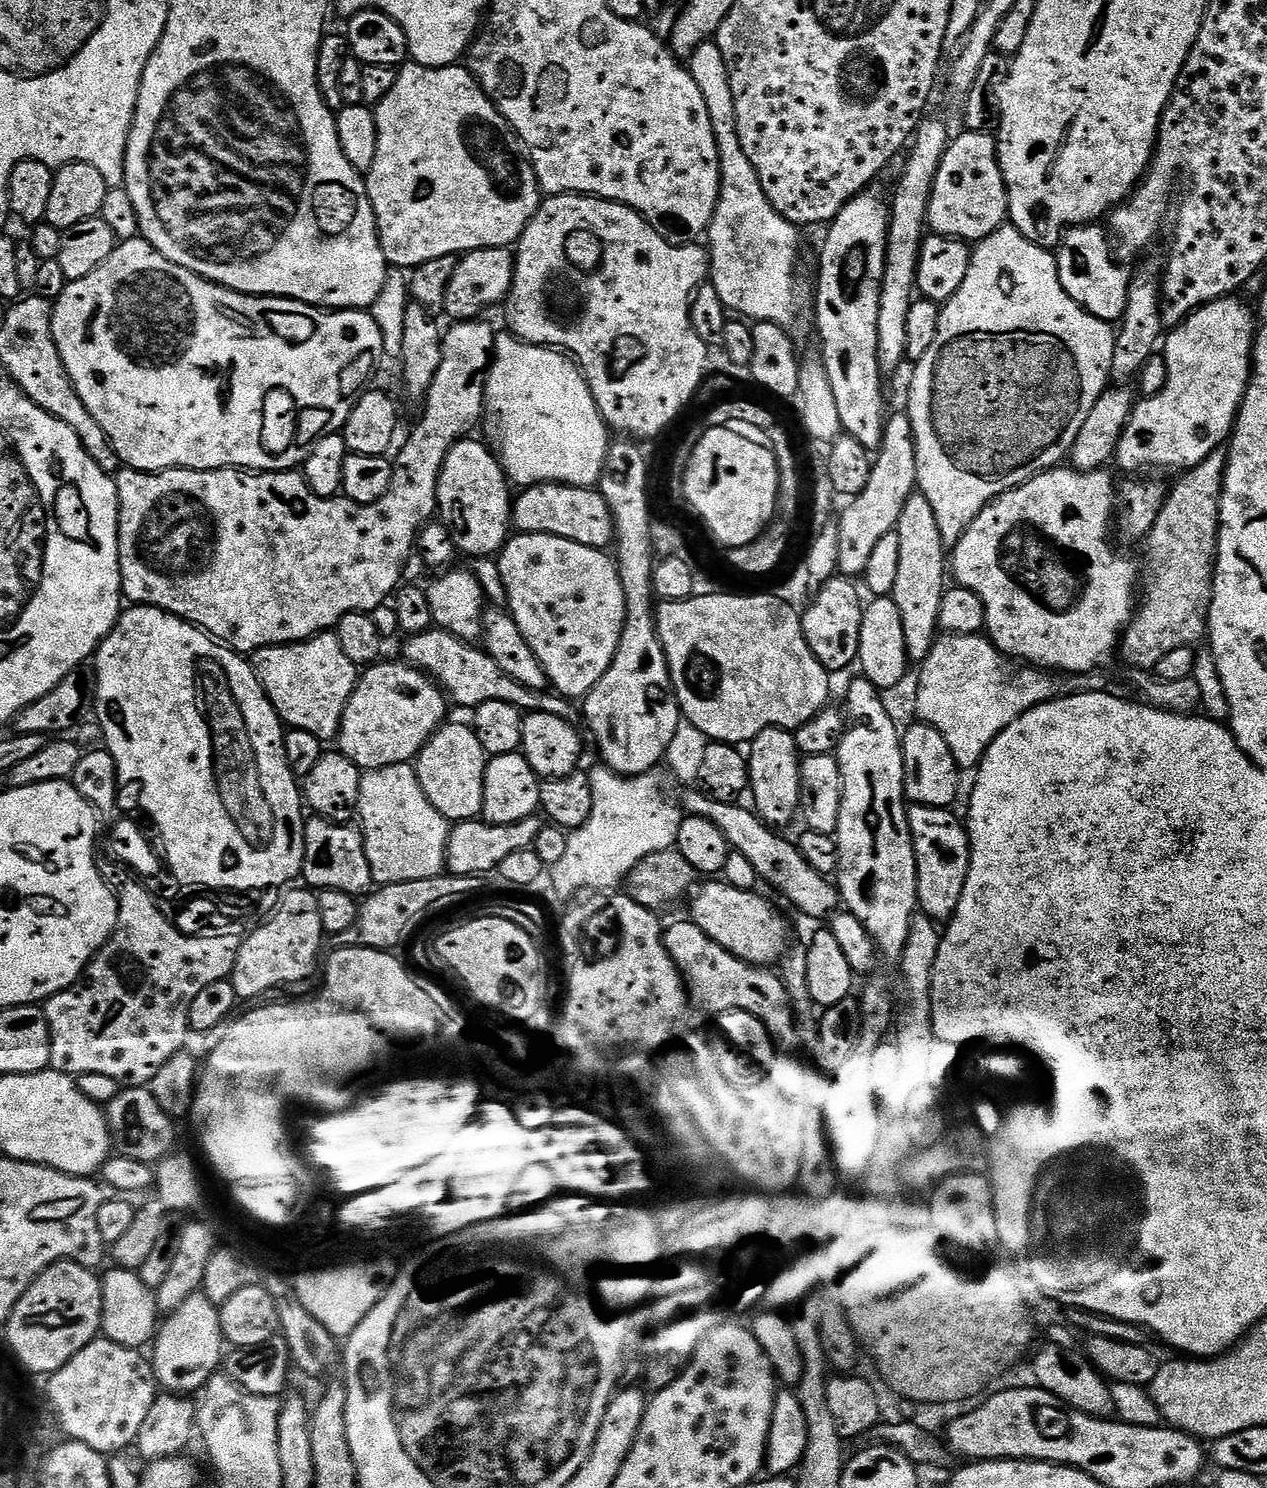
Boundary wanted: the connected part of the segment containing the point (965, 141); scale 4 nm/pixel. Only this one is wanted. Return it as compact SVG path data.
M961 131L961 136L949 143L946 154L938 166L938 174L934 178L934 190L930 194L930 206L928 207L927 227L937 236L954 236L958 240L967 240L969 242L979 242L985 240L993 230L999 228L1001 224L1008 220L1008 187L1004 185L1004 175L1000 169L1000 153L998 151L998 140L995 135L988 132L970 132Z

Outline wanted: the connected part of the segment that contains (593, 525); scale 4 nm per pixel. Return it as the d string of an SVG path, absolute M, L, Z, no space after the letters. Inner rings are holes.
M533 484L525 487L512 505L512 522L517 533L537 532L566 538L582 546L607 549L616 535L612 507L595 487L575 488L569 484Z

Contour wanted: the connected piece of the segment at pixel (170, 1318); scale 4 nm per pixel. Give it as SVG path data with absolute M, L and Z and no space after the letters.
M203 1294L186 1298L178 1310L167 1313L150 1348L156 1383L168 1394L196 1394L210 1377L217 1375L226 1355L226 1341L220 1325L220 1309Z

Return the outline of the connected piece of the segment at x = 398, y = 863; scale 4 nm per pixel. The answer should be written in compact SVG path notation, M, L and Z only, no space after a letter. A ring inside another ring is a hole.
M411 763L373 768L361 775L358 824L377 885L429 880L445 871L450 822L426 798Z

